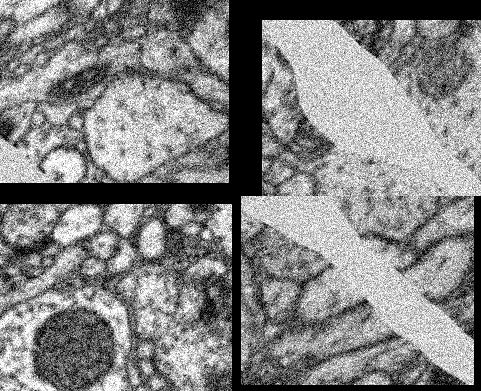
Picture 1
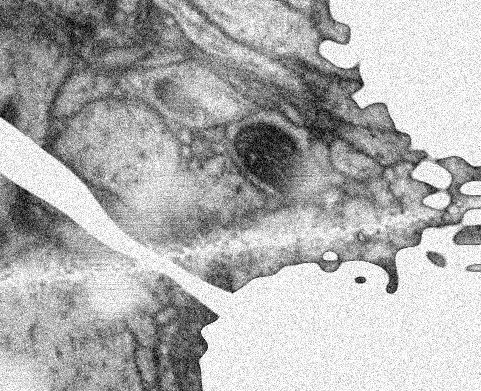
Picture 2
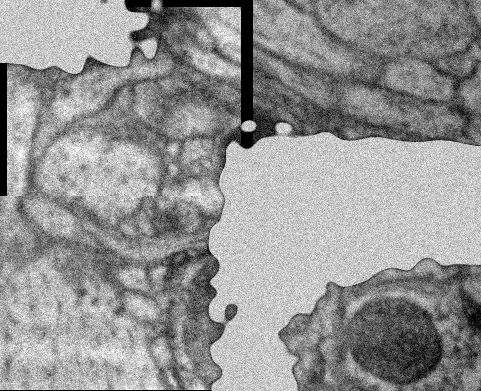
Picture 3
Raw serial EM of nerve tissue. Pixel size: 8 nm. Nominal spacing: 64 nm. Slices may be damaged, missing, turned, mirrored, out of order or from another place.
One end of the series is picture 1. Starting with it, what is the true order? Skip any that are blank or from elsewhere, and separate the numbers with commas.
1, 2, 3

